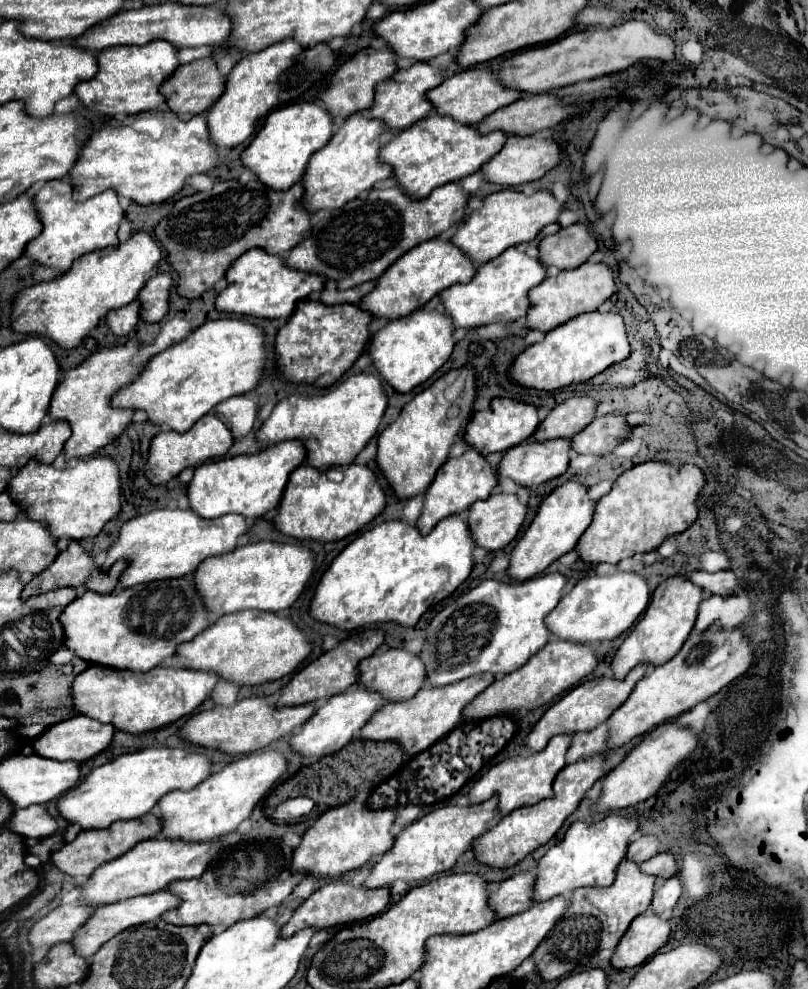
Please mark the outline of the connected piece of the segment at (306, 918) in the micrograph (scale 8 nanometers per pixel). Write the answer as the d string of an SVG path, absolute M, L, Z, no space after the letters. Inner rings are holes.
M333 880L325 886L321 886L317 892L313 892L293 914L293 918L283 926L283 938L289 934L295 934L307 926L315 928L329 928L335 924L347 924L347 922L357 922L371 918L379 912L383 912L389 906L391 898L391 888L365 888L365 886L353 886L345 880Z

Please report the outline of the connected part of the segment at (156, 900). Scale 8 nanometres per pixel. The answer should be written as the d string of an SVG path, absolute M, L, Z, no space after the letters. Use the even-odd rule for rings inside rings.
M159 890L155 894L147 894L147 896L135 896L135 898L127 898L127 900L119 900L113 904L105 904L99 906L95 910L95 914L85 922L85 926L79 930L79 934L75 934L73 938L73 946L77 950L77 954L81 954L83 958L91 958L107 940L111 940L113 936L117 936L119 932L131 928L131 926L139 926L151 920L161 918L165 912L177 908L181 904L181 898L175 896L171 890Z

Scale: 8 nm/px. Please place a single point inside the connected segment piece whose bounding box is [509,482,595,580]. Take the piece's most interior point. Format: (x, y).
(563, 516)

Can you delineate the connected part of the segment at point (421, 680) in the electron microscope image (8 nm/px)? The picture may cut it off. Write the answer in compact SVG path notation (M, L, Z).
M389 648L383 654L365 658L361 664L359 682L375 686L389 700L411 698L427 682L427 670L419 654L405 648Z

